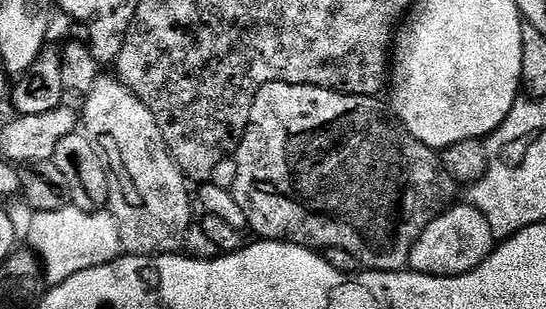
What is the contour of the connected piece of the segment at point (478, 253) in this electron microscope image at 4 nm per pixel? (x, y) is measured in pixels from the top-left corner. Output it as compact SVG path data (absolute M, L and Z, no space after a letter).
M458 202L437 216L433 222L420 234L416 246L412 246L409 271L419 272L425 276L463 276L465 272L473 272L489 258L494 251L496 241L492 234L492 226L488 226L488 218L480 214L469 202Z

